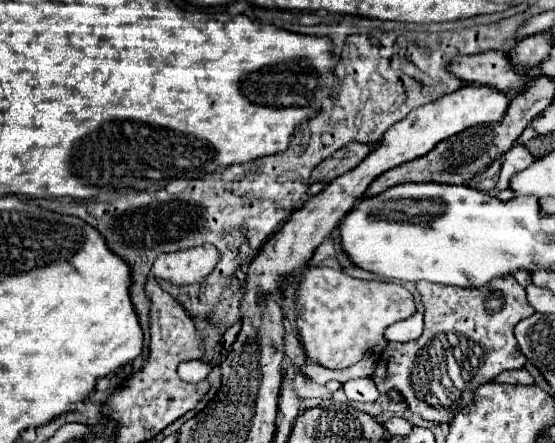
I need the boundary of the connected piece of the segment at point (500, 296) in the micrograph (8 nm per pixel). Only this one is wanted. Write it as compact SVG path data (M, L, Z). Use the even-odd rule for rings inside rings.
M513 276L473 290L431 282L419 282L417 286L425 306L425 330L413 342L389 342L385 354L377 360L373 380L381 394L397 388L411 412L423 420L451 424L455 414L473 400L477 386L493 382L505 370L527 364L513 330L517 322L529 318L531 306L527 304L525 288ZM471 340L475 350L471 350ZM447 370L453 372L447 374Z

